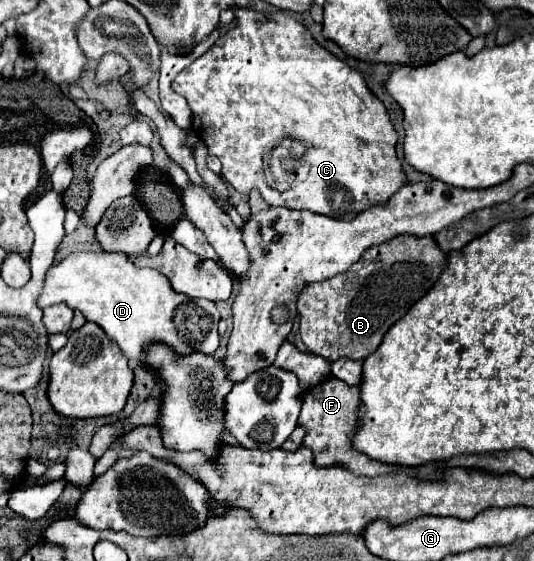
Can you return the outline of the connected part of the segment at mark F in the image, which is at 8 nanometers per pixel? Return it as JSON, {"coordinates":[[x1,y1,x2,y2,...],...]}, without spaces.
{"coordinates":[[327,379,303,395,303,409,299,415,299,425,307,429,303,445,313,451,315,465,331,467,339,463,351,473,367,475,367,477,387,475,387,473,395,473,403,469,401,465,383,465,383,461,371,461,371,457,367,457,365,453,351,449,351,433,355,433,357,415,359,415,359,387,349,387,347,383,339,379]]}

